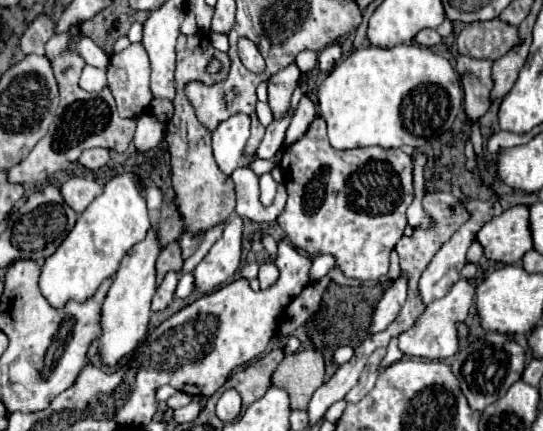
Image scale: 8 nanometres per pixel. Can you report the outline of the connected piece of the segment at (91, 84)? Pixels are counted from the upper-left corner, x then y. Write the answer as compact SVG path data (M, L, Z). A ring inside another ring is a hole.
M86 66L80 76L80 88L86 92L98 92L106 86L106 72L94 66Z

